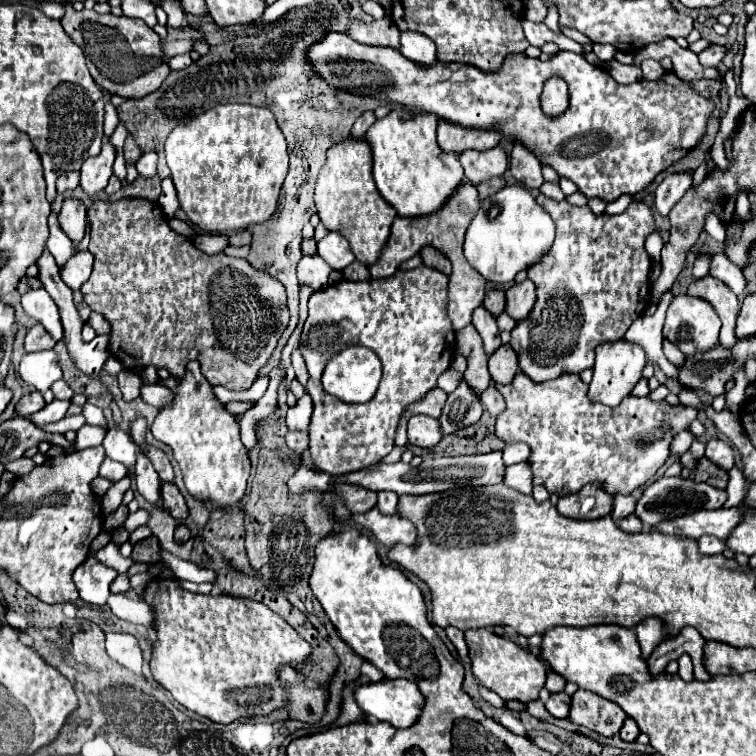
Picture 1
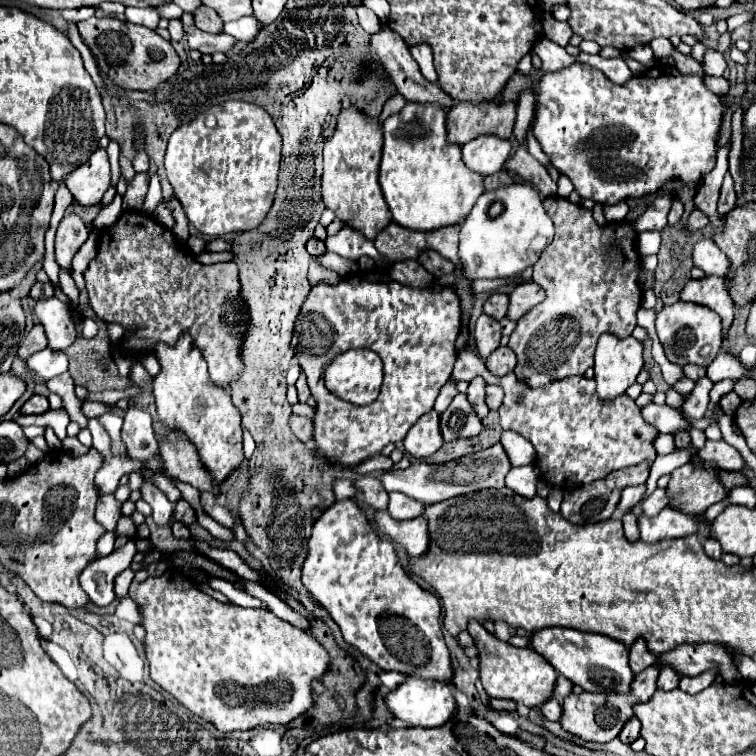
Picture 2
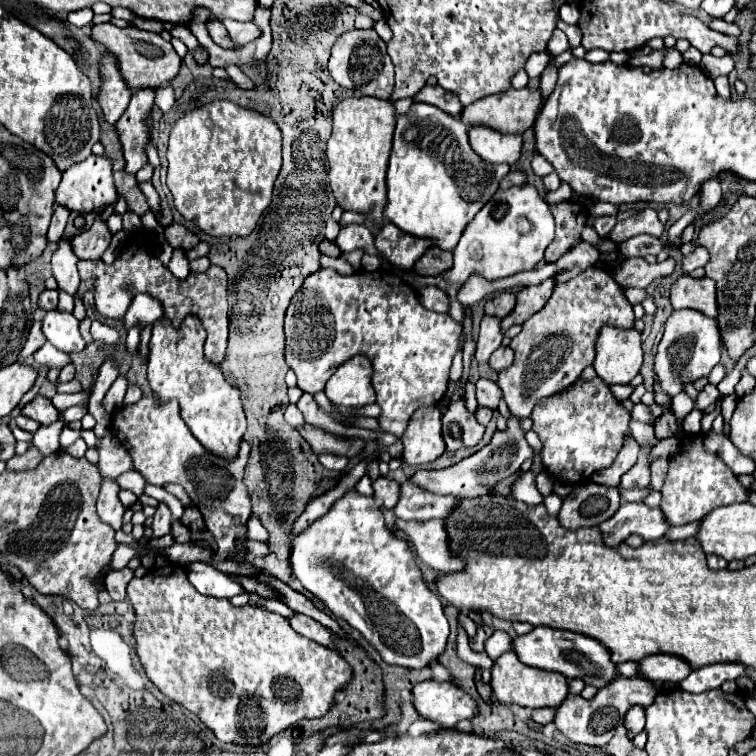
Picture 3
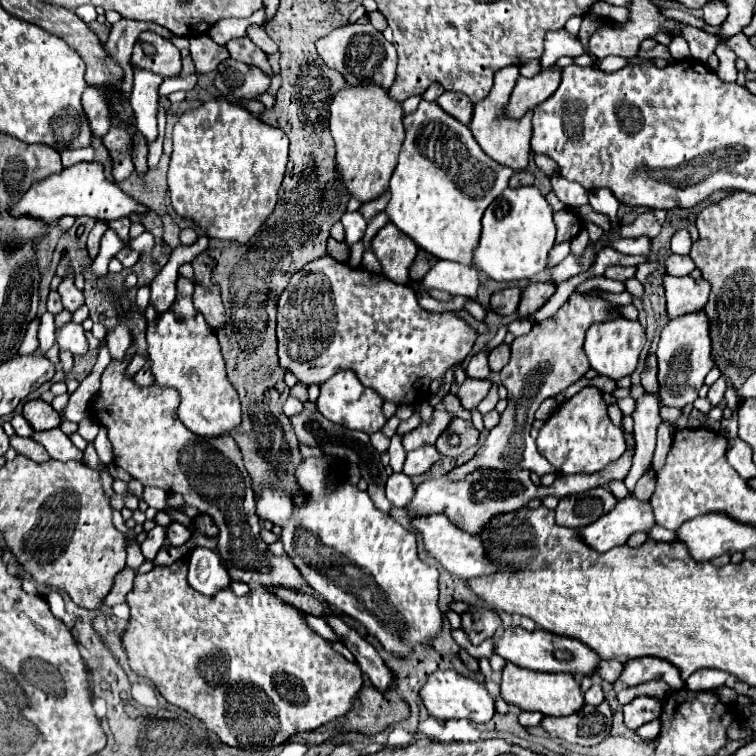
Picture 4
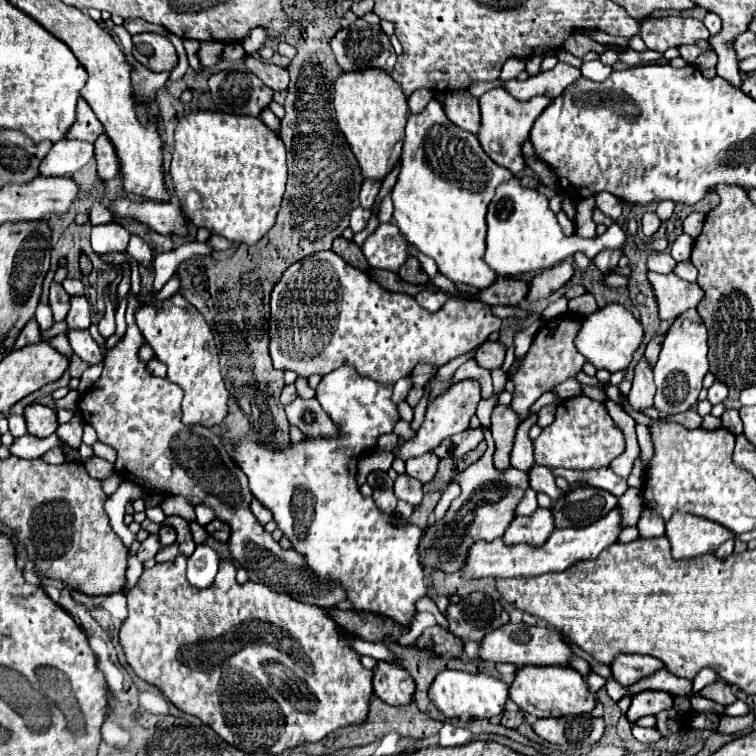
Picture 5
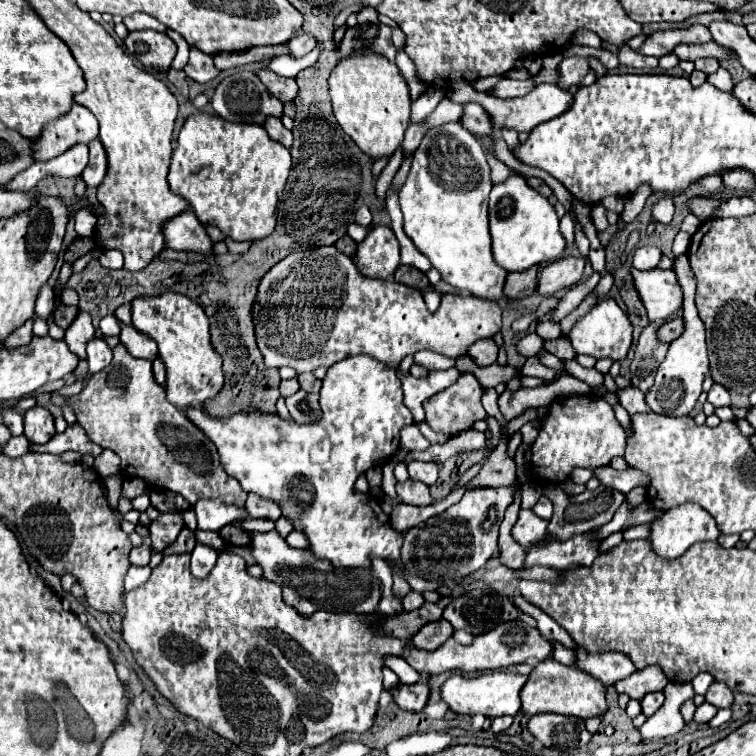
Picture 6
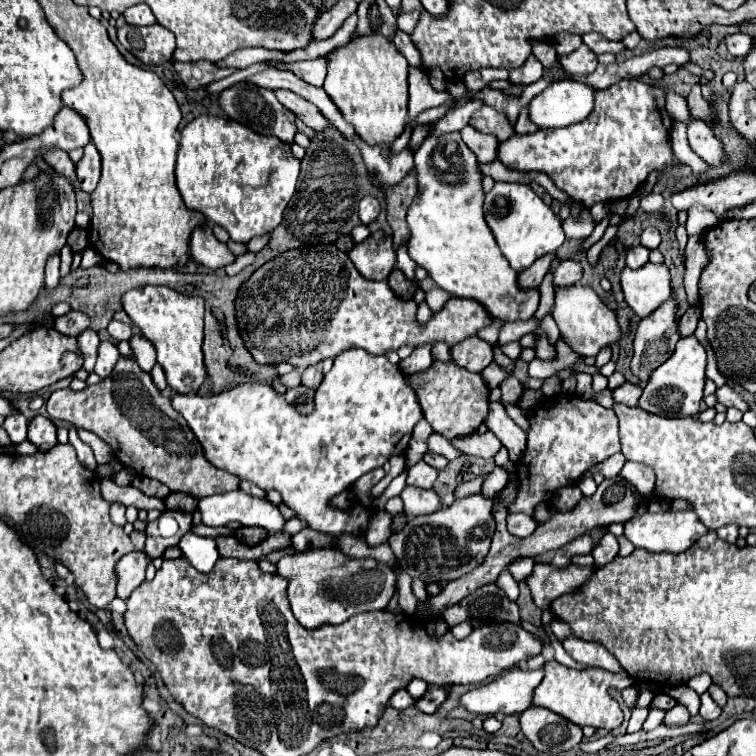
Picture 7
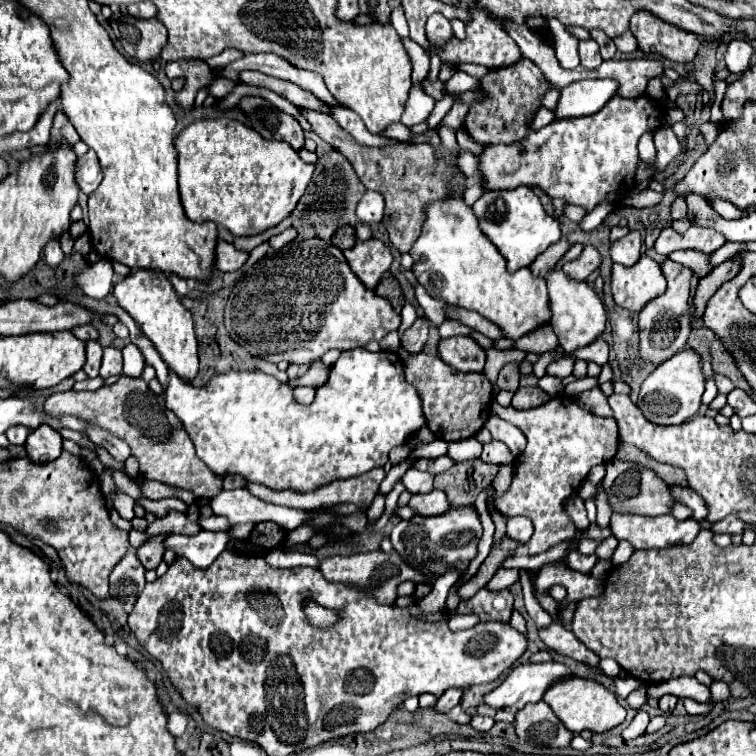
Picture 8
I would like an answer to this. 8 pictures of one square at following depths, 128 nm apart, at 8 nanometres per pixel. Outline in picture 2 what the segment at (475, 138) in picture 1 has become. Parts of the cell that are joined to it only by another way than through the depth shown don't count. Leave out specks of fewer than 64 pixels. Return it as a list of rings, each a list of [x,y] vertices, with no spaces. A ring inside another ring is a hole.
[[[502,100],[490,102],[460,102],[448,110],[448,140],[464,144],[476,136],[492,134],[510,138],[516,122],[516,102],[504,104]]]

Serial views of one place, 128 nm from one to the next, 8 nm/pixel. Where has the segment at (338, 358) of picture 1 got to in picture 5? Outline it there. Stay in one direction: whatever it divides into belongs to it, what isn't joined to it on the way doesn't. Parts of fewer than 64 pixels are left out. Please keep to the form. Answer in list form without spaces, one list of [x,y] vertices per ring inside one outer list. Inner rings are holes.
[[[340,366],[322,378],[316,388],[316,398],[336,424],[336,436],[308,436],[302,442],[288,444],[286,448],[268,444],[260,446],[260,442],[240,438],[234,442],[232,460],[236,460],[242,472],[248,476],[248,488],[252,490],[254,498],[272,510],[278,528],[292,540],[292,548],[306,556],[308,566],[320,578],[330,578],[332,584],[342,584],[348,592],[348,600],[356,610],[388,616],[402,624],[402,628],[408,628],[416,616],[414,602],[428,594],[424,568],[420,566],[416,554],[422,532],[396,514],[384,514],[372,498],[362,496],[356,484],[358,460],[368,452],[374,452],[376,440],[382,434],[390,434],[394,424],[400,420],[398,406],[392,400],[392,388],[384,388],[384,384],[376,384],[376,380],[372,382],[366,376],[360,376],[352,366]]]

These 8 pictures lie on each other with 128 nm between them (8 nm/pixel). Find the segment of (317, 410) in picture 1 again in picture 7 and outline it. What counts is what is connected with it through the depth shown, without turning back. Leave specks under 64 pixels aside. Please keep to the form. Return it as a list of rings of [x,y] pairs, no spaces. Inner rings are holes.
[[[318,244],[306,248],[294,248],[284,254],[278,254],[268,264],[260,266],[244,284],[236,296],[236,322],[244,346],[258,364],[280,364],[288,362],[298,370],[306,370],[326,358],[336,358],[348,348],[362,348],[370,354],[386,354],[388,350],[398,350],[404,344],[418,346],[424,342],[448,342],[448,346],[458,344],[460,340],[474,336],[476,330],[490,326],[492,318],[476,300],[450,298],[446,306],[432,316],[426,326],[416,322],[416,304],[412,300],[400,300],[388,288],[386,282],[366,280],[346,256],[334,244]]]

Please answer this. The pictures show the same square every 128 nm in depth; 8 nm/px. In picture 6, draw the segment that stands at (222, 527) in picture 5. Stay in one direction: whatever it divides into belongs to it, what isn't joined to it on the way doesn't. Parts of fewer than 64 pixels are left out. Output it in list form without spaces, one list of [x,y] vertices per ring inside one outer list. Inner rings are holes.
[[[236,524],[224,526],[224,528],[220,530],[220,536],[222,536],[226,542],[234,544],[234,546],[248,546],[248,544],[250,544],[250,534],[244,532],[240,526],[236,528]]]

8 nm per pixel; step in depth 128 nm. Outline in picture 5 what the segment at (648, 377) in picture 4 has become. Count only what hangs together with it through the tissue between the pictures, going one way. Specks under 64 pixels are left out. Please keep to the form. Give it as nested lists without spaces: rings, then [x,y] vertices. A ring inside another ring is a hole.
[[[664,334],[654,336],[654,338],[648,342],[648,346],[646,346],[644,356],[648,356],[648,360],[650,360],[652,364],[658,360],[658,354],[660,354],[660,348],[662,348],[662,340],[664,340]]]

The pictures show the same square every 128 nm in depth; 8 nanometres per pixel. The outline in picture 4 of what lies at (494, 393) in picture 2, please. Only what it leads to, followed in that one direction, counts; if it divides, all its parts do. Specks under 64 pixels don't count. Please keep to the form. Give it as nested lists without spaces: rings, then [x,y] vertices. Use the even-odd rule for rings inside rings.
[[[466,378],[464,384],[460,384],[460,386],[456,388],[456,396],[458,396],[462,408],[474,410],[474,408],[480,404],[480,400],[488,394],[490,386],[492,386],[490,380],[474,380],[474,378]]]

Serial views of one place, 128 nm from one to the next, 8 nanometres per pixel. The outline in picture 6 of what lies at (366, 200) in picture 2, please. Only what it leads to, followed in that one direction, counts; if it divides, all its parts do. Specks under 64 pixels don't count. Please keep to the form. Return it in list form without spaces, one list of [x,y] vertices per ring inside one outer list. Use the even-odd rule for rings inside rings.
[[[360,54],[338,60],[328,84],[332,88],[334,116],[342,130],[356,142],[356,146],[378,160],[392,156],[402,144],[404,132],[410,124],[410,94],[398,66],[380,54]]]

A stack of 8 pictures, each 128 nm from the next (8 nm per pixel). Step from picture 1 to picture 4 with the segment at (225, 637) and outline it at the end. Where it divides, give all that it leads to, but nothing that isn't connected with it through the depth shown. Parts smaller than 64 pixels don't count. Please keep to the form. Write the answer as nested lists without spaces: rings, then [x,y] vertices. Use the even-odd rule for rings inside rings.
[[[178,560],[172,566],[154,566],[148,574],[136,574],[134,578],[134,588],[132,592],[126,596],[126,602],[130,606],[130,622],[128,628],[122,634],[122,644],[126,648],[128,654],[128,662],[130,668],[140,676],[140,678],[148,678],[152,680],[152,684],[156,686],[156,690],[174,706],[184,708],[186,712],[190,712],[192,716],[200,718],[208,730],[216,732],[220,736],[220,740],[228,746],[234,748],[242,748],[242,750],[268,750],[274,746],[280,746],[282,742],[286,742],[290,736],[300,734],[300,732],[312,732],[316,728],[320,728],[322,724],[328,724],[340,716],[344,716],[348,710],[352,710],[352,704],[364,684],[364,674],[360,670],[358,664],[346,660],[340,652],[336,652],[332,648],[332,644],[328,640],[324,640],[322,636],[318,636],[304,620],[304,612],[300,612],[298,608],[286,604],[284,600],[280,600],[276,594],[272,594],[268,588],[260,586],[256,590],[250,590],[244,596],[236,596],[230,588],[226,588],[224,592],[218,592],[216,596],[204,596],[200,592],[196,592],[188,580],[186,580],[186,572],[188,572],[188,564],[186,560]]]

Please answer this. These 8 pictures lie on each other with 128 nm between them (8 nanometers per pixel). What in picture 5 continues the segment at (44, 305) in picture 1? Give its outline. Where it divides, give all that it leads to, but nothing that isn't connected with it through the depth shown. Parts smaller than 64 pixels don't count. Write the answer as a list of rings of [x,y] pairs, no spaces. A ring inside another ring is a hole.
[[[72,330],[68,332],[68,338],[70,338],[70,346],[74,354],[78,354],[90,366],[100,364],[104,360],[104,350],[92,340],[88,330]]]

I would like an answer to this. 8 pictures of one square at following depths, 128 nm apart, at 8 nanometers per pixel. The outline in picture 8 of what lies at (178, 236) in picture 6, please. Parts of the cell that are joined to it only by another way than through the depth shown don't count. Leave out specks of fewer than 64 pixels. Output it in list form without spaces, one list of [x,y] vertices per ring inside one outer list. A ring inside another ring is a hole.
[[[218,240],[216,246],[216,268],[220,272],[234,272],[248,260],[246,250],[238,250],[234,244]]]

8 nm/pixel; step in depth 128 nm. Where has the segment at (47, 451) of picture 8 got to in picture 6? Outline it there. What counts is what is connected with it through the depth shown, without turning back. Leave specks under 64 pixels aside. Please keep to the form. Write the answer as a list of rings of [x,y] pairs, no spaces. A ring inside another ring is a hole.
[[[34,406],[24,414],[24,434],[30,442],[36,444],[46,444],[54,434],[54,418],[52,414],[42,408],[42,406]]]

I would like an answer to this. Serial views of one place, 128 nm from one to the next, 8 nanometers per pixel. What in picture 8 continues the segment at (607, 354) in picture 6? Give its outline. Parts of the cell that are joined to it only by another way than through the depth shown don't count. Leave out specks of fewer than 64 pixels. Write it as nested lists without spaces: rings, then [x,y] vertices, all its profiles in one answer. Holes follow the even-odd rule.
[[[552,270],[546,276],[550,308],[552,308],[552,330],[560,338],[564,352],[574,352],[576,348],[588,346],[594,342],[606,326],[606,310],[600,296],[586,282],[572,280],[564,270]]]

